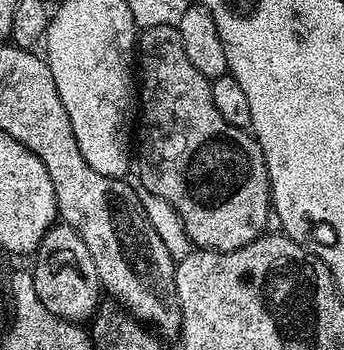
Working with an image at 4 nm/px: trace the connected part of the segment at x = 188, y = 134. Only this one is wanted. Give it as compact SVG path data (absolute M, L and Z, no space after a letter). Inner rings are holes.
M175 24L166 26L150 26L143 29L138 36L138 164L140 160L140 180L143 191L150 194L158 194L174 206L182 226L186 230L188 239L192 241L197 249L207 250L210 252L229 252L250 242L254 242L259 236L265 235L270 220L270 189L268 186L268 167L264 161L262 150L258 146L255 136L251 131L230 126L222 114L218 114L217 108L214 107L214 94L212 93L212 81L207 80L190 62L190 57L186 55L186 46L182 46L182 34L176 29Z

